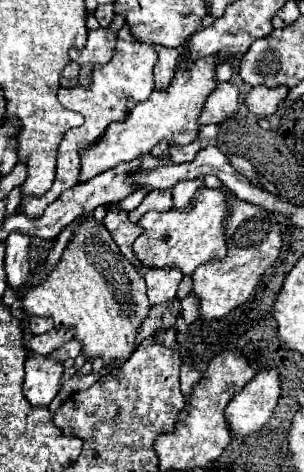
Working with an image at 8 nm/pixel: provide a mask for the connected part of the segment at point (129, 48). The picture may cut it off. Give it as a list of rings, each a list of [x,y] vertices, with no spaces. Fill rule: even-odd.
[[[126,24],[118,32],[114,58],[108,64],[96,66],[92,70],[92,76],[90,76],[92,86],[76,84],[72,88],[58,90],[58,100],[62,102],[62,106],[80,112],[86,120],[80,128],[72,128],[64,134],[64,140],[58,150],[58,170],[56,170],[56,180],[54,180],[52,188],[44,196],[38,196],[38,198],[26,196],[22,200],[18,212],[26,214],[26,216],[40,216],[40,212],[44,212],[44,208],[48,204],[52,204],[62,192],[70,190],[72,186],[76,186],[80,182],[80,148],[88,148],[88,144],[96,144],[96,140],[100,140],[100,136],[104,136],[104,128],[108,128],[108,124],[124,120],[124,116],[134,108],[134,104],[138,104],[140,100],[146,100],[152,94],[152,90],[154,90],[152,68],[156,62],[158,62],[158,56],[154,52],[154,46],[138,42]]]

